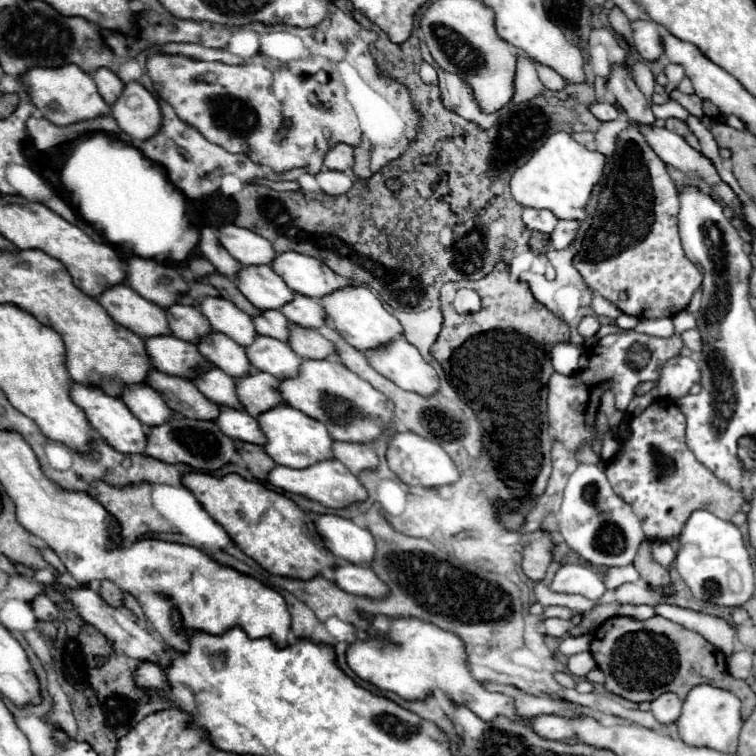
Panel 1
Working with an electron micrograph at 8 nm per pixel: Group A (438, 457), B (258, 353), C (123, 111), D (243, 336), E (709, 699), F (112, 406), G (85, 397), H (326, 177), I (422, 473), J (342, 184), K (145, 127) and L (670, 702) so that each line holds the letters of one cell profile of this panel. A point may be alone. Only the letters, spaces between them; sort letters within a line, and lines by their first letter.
A I
B
C K
D
E
F G
H J
L

